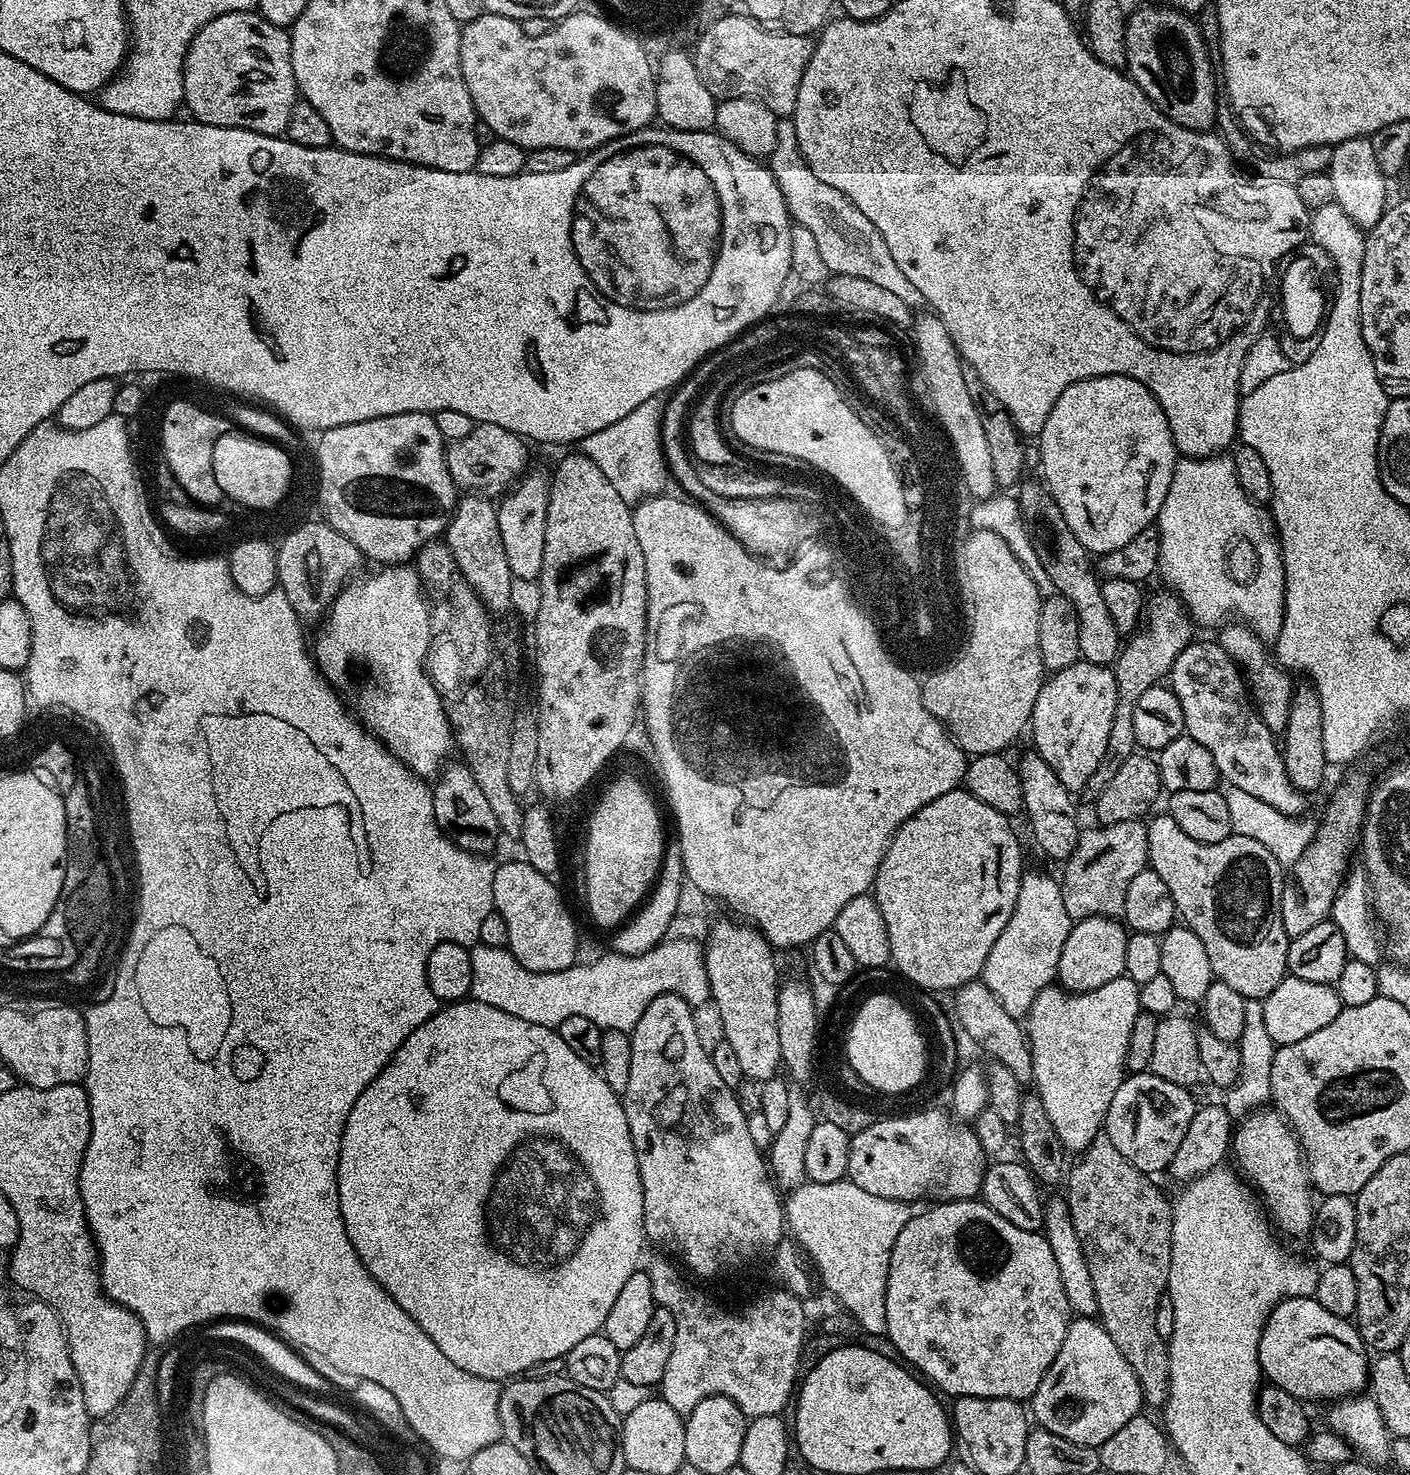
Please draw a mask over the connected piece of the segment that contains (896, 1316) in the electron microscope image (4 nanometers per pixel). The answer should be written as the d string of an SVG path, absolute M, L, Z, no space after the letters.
M980 1198L947 1200L933 1203L931 1206L933 1208L928 1208L925 1212L917 1211L913 1214L910 1222L902 1226L902 1234L898 1234L892 1247L886 1278L886 1340L896 1347L895 1355L905 1365L915 1369L925 1381L935 1385L945 1397L946 1395L949 1398L973 1396L974 1398L1010 1398L1021 1402L1031 1401L1038 1390L1038 1382L1042 1382L1046 1370L1050 1370L1054 1358L1058 1358L1058 1350L1062 1350L1062 1342L1066 1338L1070 1323L1066 1290L1062 1290L1062 1277L1058 1275L1058 1262L1054 1262L1050 1242L1046 1242L1043 1231L1021 1230L1011 1222L1006 1222L1002 1214L994 1214L994 1210L990 1210L990 1206Z

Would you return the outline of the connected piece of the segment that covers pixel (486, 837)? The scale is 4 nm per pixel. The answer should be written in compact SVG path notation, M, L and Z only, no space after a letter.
M464 762L451 764L449 763L443 769L442 775L435 781L437 784L434 784L432 788L434 818L440 829L444 831L445 836L453 840L462 850L487 857L492 854L488 852L495 850L496 839L501 839L502 836L498 820L494 818L489 801L482 794L481 787L474 780L474 774L471 773L467 765Z

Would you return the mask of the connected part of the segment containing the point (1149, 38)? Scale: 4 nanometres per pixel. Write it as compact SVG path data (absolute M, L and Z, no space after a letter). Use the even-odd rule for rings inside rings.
M1148 4L1145 8L1136 8L1133 12L1131 9L1127 13L1124 26L1127 75L1131 76L1132 81L1143 90L1146 98L1150 98L1150 102L1154 102L1154 106L1162 110L1162 114L1166 114L1166 118L1190 130L1209 131L1218 120L1218 115L1216 116L1218 76L1217 73L1216 76L1212 73L1214 61L1208 57L1208 47L1200 33L1199 23L1187 12L1180 12L1177 8L1160 4Z

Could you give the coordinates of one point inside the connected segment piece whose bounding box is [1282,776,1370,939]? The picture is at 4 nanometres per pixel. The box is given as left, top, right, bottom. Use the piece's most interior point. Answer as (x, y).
(1313, 881)

